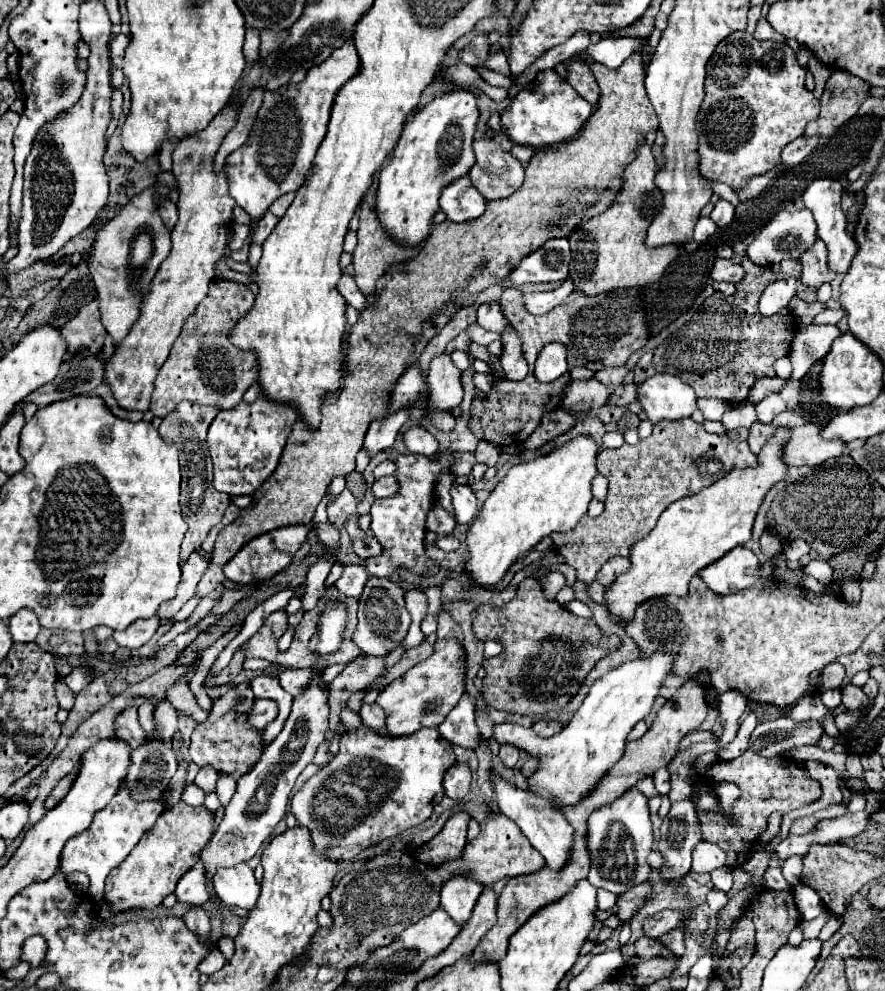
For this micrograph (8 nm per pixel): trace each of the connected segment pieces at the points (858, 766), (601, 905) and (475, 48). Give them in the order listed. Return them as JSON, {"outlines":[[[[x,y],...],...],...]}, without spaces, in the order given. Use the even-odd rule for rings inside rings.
{"outlines":[[[[850,753],[848,759],[846,759],[846,773],[850,777],[862,777],[864,775],[864,769],[862,769],[862,763],[860,763],[860,757]]],[[[598,889],[598,909],[612,909],[616,905],[616,895],[608,893],[604,889]]],[[[486,35],[476,36],[463,50],[460,51],[460,59],[471,67],[483,66],[488,57],[490,42]]]]}

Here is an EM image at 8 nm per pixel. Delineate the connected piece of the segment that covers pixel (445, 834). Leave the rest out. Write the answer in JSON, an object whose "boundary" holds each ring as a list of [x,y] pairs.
{"boundary":[[[456,811],[446,821],[442,831],[416,851],[416,859],[428,865],[440,865],[448,859],[456,859],[466,845],[468,823],[470,823],[470,815],[466,811]]]}

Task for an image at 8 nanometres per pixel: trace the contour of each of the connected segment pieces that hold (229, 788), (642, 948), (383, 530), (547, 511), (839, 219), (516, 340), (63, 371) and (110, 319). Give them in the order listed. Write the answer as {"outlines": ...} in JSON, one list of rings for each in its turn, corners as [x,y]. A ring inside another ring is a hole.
{"outlines":[[[[224,773],[224,775],[218,777],[216,795],[218,799],[220,799],[220,803],[222,803],[223,807],[228,805],[228,801],[230,801],[232,795],[236,793],[236,785],[238,785],[238,779],[234,779],[234,777],[228,775],[228,773]]],[[[642,935],[642,937],[636,941],[636,953],[638,953],[642,959],[650,959],[650,957],[656,957],[656,955],[670,957],[668,949],[666,949],[658,939],[652,939],[652,937],[646,937],[646,935]]],[[[438,449],[434,455],[420,455],[420,453],[400,453],[396,457],[396,481],[398,481],[398,493],[380,499],[372,503],[370,515],[372,523],[370,529],[374,537],[382,543],[382,553],[378,557],[368,559],[368,575],[376,577],[390,577],[396,567],[408,567],[414,573],[430,573],[436,575],[438,569],[434,569],[434,563],[426,559],[424,555],[424,537],[426,537],[426,515],[436,503],[436,483],[444,469],[454,471],[456,465],[456,451]]],[[[578,435],[546,455],[510,467],[468,531],[466,571],[470,571],[476,587],[498,583],[508,567],[542,537],[576,527],[576,523],[588,513],[592,501],[592,479],[598,475],[598,451],[600,445],[592,435]]],[[[818,179],[810,183],[804,191],[804,203],[808,209],[812,209],[812,215],[818,225],[818,237],[826,243],[828,247],[828,269],[832,273],[846,273],[850,267],[850,261],[856,253],[856,243],[846,231],[846,217],[840,209],[840,195],[842,195],[842,185],[836,179]]],[[[508,325],[508,329],[502,333],[503,353],[500,357],[501,367],[505,378],[512,381],[521,381],[528,372],[528,364],[522,351],[522,337],[520,333]]],[[[76,355],[68,357],[56,375],[54,381],[38,387],[26,399],[22,399],[16,409],[24,409],[26,403],[34,403],[44,407],[54,401],[62,401],[80,393],[90,393],[96,389],[104,379],[104,361],[100,355]]],[[[156,183],[154,187],[142,191],[140,195],[136,195],[128,205],[122,207],[122,211],[108,221],[96,235],[94,241],[94,249],[92,255],[88,259],[88,267],[90,267],[90,275],[96,283],[98,289],[98,299],[100,299],[100,313],[102,313],[102,325],[108,331],[108,335],[112,337],[114,345],[118,345],[118,341],[124,339],[124,335],[130,331],[130,327],[138,321],[140,313],[142,313],[142,303],[148,295],[152,277],[156,273],[156,269],[160,267],[160,263],[166,259],[166,255],[170,253],[170,237],[168,237],[168,229],[162,223],[160,215],[156,213],[156,203],[154,203],[154,193],[160,193],[162,197],[168,197],[168,189],[162,187],[160,183]],[[148,233],[152,237],[152,257],[142,265],[136,267],[132,263],[132,241],[142,235]]]]}

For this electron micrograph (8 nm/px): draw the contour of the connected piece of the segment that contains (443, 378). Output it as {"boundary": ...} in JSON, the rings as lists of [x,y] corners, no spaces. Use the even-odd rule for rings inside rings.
{"boundary":[[[440,355],[430,363],[428,373],[428,387],[430,411],[452,411],[462,401],[462,385],[460,385],[460,369],[454,367],[450,355]]]}

